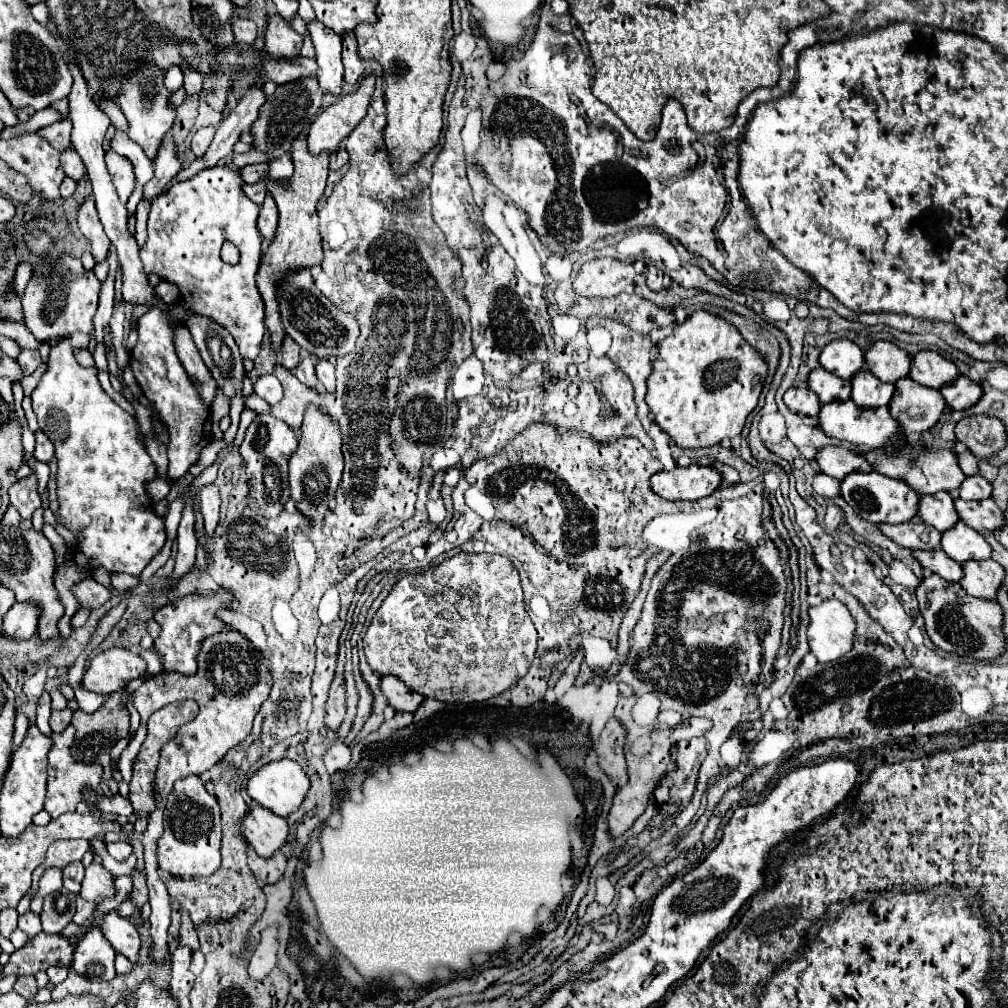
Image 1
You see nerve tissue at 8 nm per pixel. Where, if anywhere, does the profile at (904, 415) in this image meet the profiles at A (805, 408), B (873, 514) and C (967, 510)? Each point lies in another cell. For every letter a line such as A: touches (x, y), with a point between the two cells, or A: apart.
A: apart
B: apart
C: apart

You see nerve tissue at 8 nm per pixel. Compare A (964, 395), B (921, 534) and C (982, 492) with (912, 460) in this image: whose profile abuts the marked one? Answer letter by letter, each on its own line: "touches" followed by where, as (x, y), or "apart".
A: apart
B: apart
C: touches (961, 484)

